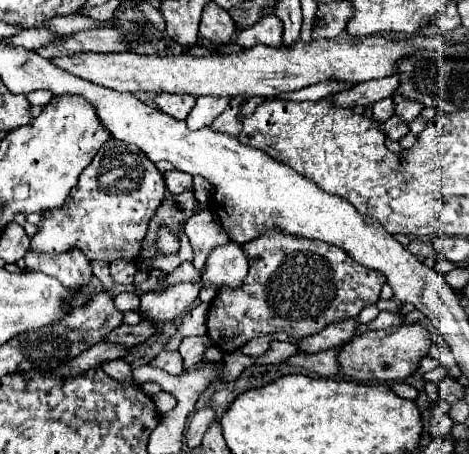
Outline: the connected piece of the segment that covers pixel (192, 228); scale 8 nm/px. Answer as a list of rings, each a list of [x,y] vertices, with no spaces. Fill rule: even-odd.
[[[201,209],[189,221],[185,223],[185,235],[191,241],[191,247],[195,251],[193,265],[197,271],[203,269],[207,255],[213,247],[229,243],[227,233],[221,229],[221,221],[217,221],[217,215],[211,209]]]

